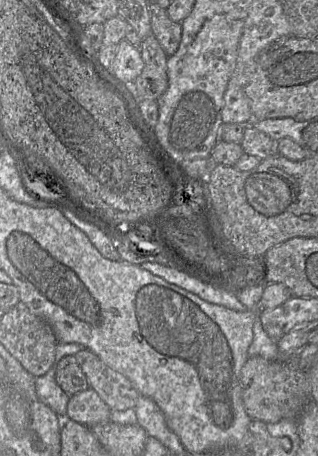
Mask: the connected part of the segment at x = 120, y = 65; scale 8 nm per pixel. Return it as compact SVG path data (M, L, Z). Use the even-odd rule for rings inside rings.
M123 39L119 44L118 52L111 67L111 74L109 75L125 84L132 84L143 69L144 61L140 47L136 47Z

